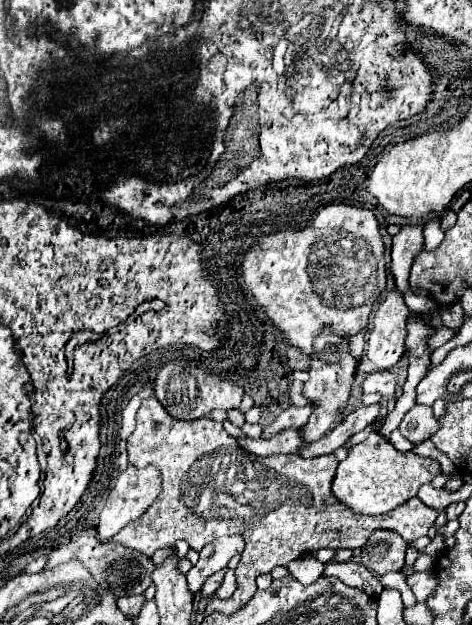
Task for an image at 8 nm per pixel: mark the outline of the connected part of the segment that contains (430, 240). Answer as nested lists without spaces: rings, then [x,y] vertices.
[[[435,216],[425,224],[425,248],[427,250],[437,248],[441,240],[443,240],[443,228],[441,228],[441,220]]]

